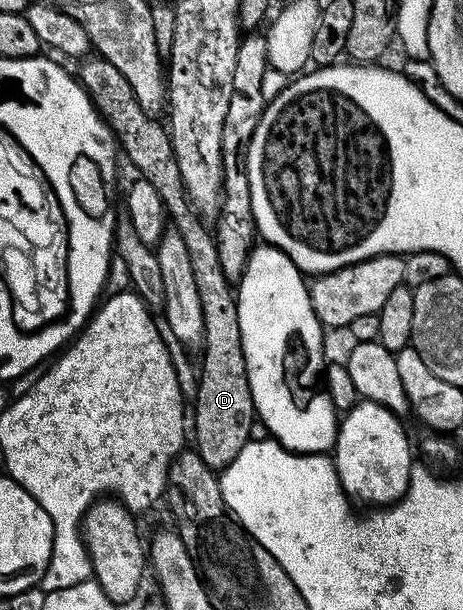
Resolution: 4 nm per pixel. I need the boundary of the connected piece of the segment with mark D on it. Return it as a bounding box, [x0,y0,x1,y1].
[76,57,257,473]

